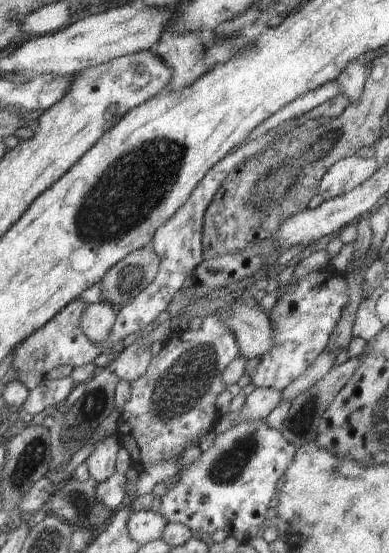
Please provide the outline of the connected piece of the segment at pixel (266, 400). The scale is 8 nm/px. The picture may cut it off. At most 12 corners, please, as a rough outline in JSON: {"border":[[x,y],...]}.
{"border":[[256,387],[245,406],[213,428],[217,435],[243,419],[267,419],[282,392]]}

